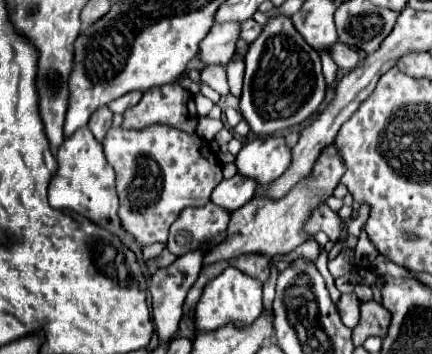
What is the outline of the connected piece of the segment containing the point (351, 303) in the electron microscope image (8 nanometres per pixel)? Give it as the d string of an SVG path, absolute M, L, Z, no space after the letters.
M344 293L338 301L338 311L342 317L342 323L348 325L350 329L354 329L360 321L360 301L356 297L356 293Z

